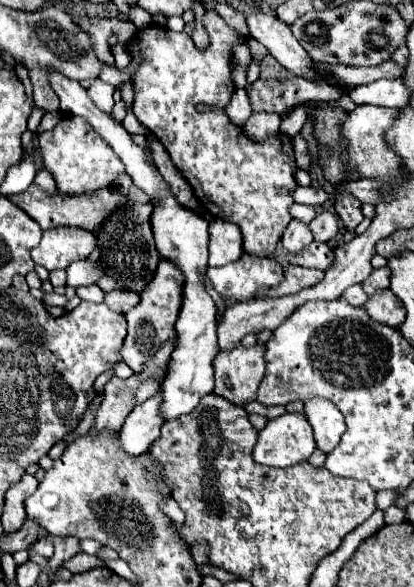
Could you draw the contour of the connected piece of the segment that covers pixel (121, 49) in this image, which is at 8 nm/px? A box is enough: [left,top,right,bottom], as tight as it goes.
[112,44,131,70]

